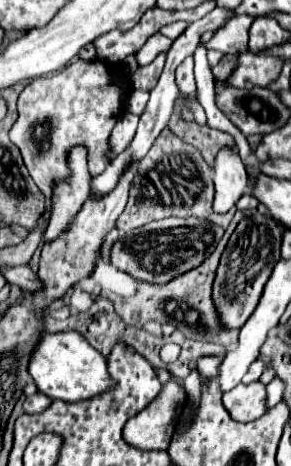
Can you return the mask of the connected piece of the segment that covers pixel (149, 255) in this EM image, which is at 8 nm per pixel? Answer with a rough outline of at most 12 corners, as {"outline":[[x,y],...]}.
{"outline":[[167,217],[113,243],[111,265],[167,283],[213,253],[223,227]]}

